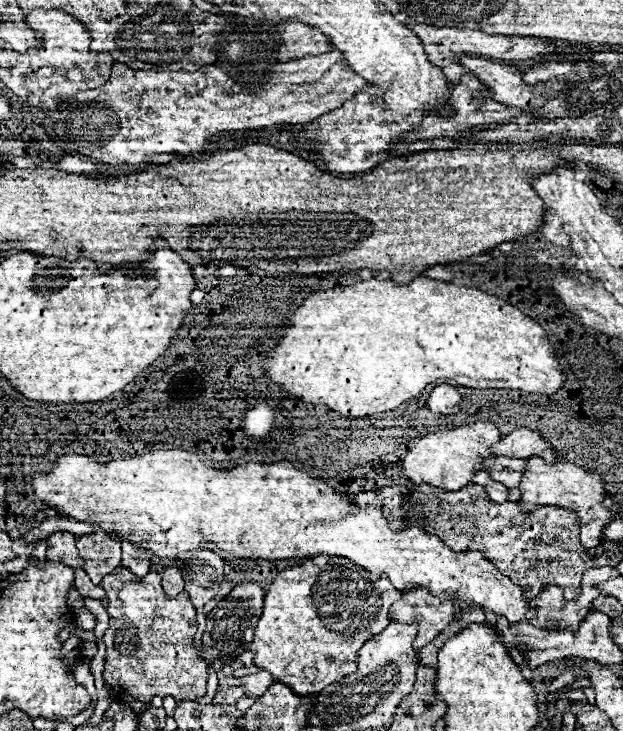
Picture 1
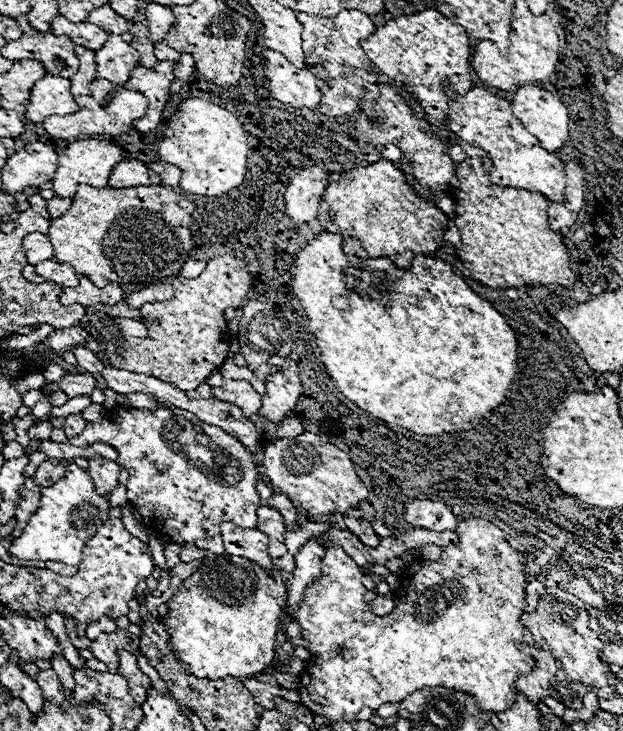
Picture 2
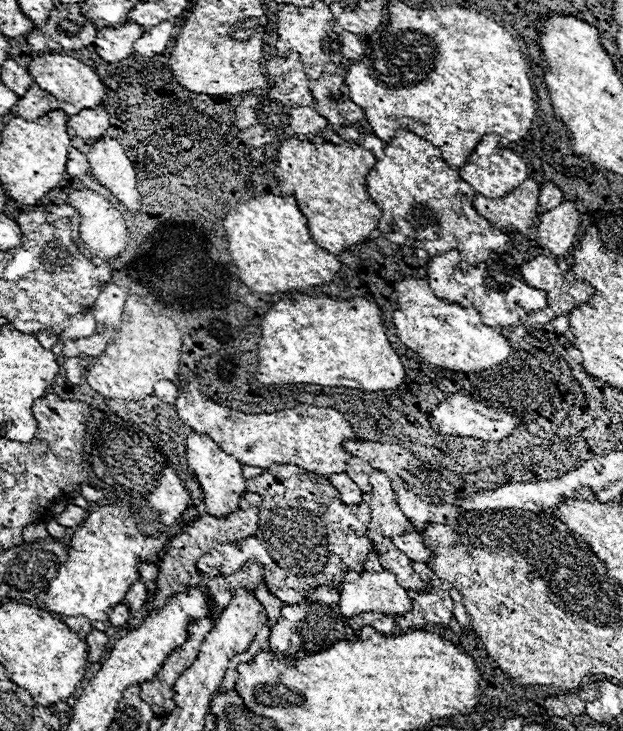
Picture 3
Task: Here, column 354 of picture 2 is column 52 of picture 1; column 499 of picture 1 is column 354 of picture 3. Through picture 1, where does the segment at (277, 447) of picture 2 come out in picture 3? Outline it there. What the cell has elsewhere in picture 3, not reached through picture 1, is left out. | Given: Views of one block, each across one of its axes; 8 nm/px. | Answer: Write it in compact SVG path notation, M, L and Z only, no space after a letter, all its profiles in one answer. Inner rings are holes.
M348 570L344 576L344 582L340 584L340 612L344 616L354 616L360 612L386 612L386 614L404 614L412 610L412 600L408 598L408 592L398 584L396 576L388 570L384 572L372 572L362 570L360 574L354 570Z

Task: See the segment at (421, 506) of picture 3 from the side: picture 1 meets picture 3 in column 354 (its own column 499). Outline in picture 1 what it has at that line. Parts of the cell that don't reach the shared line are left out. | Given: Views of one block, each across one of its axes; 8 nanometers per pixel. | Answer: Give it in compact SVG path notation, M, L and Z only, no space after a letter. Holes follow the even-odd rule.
M516 428L508 432L498 444L492 448L494 456L508 456L508 458L530 458L540 456L546 462L556 462L556 454L552 452L550 444L530 428Z

